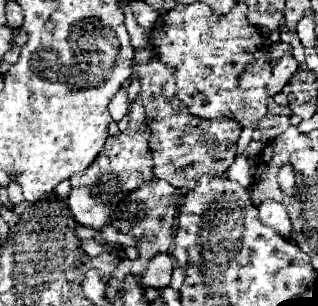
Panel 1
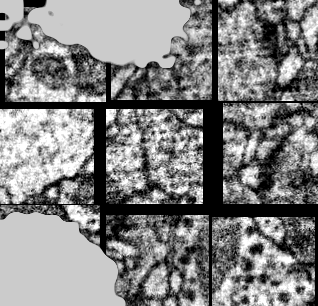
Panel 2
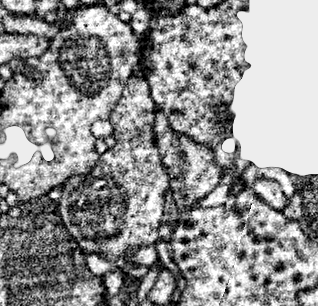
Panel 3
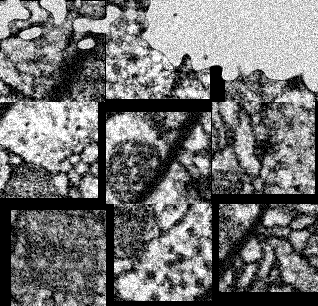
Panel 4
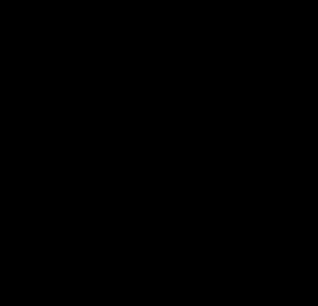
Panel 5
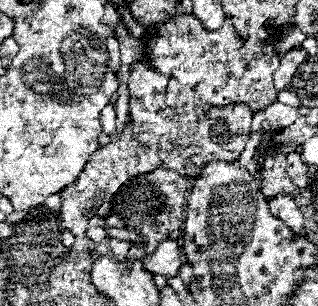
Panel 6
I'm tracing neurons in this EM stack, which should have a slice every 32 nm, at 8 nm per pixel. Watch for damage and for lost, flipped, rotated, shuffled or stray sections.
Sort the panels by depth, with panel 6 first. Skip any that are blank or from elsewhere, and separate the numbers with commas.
6, 1, 2, 4, 3

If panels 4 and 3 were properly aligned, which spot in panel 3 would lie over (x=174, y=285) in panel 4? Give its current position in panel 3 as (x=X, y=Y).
(x=277, y=265)

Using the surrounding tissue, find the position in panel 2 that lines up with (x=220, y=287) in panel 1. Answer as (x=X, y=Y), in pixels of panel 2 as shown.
(x=217, y=299)

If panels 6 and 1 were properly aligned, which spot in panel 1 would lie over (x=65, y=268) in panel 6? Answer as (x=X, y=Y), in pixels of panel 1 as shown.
(x=55, y=279)

